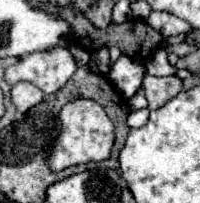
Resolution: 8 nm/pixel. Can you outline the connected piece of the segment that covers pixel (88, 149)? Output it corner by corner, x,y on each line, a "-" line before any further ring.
74,99
62,107
58,117
62,123
62,131
56,137
56,143
48,157
48,167
52,171
62,171
70,165
80,165
90,161
104,161
110,157
114,145
114,125
104,113
100,103
92,99

